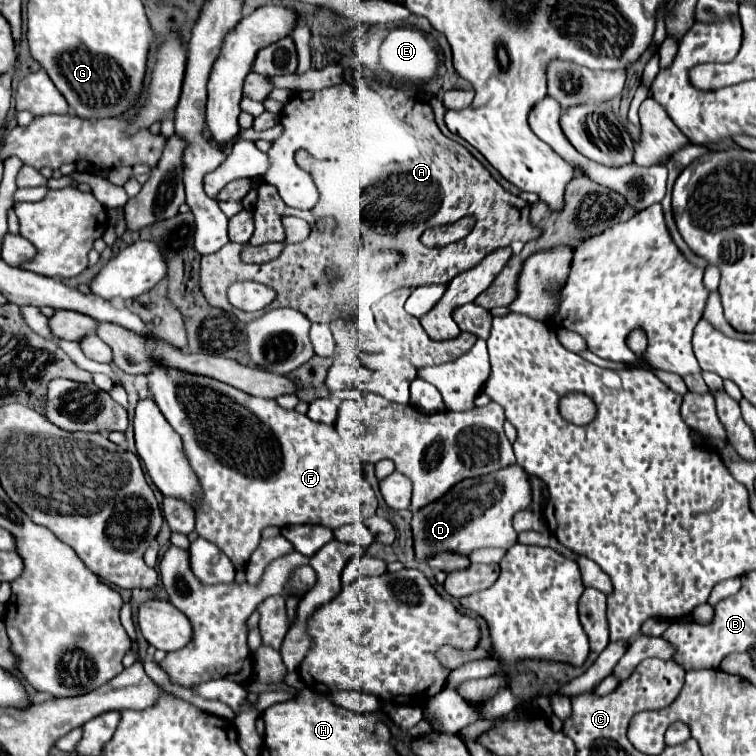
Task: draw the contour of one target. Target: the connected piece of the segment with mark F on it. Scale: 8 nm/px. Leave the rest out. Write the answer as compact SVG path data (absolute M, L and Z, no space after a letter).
M159 361L147 373L147 383L151 397L161 409L163 417L181 435L185 443L185 455L201 481L203 503L197 507L199 535L207 541L211 541L213 535L215 541L219 537L217 547L227 553L237 571L243 571L255 545L259 545L261 541L261 531L269 525L287 527L297 523L311 523L323 525L327 529L337 529L339 525L347 525L357 519L365 521L375 515L377 497L369 482L372 479L376 481L376 477L375 474L368 473L376 463L363 463L363 467L357 467L343 461L341 437L337 435L333 425L315 423L295 409L281 409L275 399L251 397L211 377L167 367Z

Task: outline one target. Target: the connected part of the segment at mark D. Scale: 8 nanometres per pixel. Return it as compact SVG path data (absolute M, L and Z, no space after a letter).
M509 465L487 477L465 479L455 485L445 497L427 505L427 509L413 513L413 537L417 559L427 559L429 555L441 551L453 551L469 555L479 547L503 547L509 549L517 543L517 531L513 529L513 515L517 511L531 509L533 493L529 475L521 465Z

